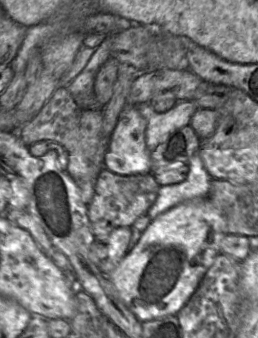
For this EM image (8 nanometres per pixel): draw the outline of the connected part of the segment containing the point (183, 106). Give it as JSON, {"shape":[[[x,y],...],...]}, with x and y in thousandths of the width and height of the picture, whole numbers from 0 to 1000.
{"shape":[[[694,296],[640,331],[609,331],[578,302],[531,308],[527,317],[570,361],[562,420],[581,450],[659,393],[733,370],[748,337],[771,320],[736,296]]]}

